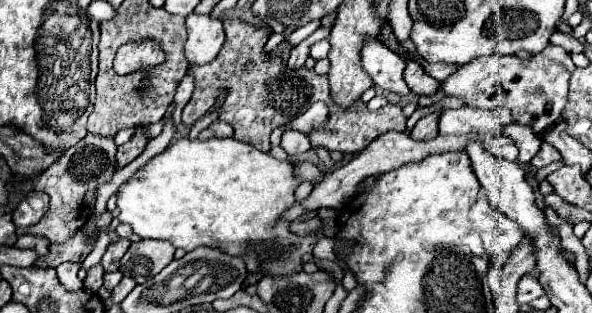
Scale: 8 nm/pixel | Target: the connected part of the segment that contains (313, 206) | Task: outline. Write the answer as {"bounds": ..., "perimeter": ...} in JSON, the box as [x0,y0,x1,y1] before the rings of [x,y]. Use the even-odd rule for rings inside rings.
{"bounds":[286,132,482,220],"perimeter":[[[386,132],[382,136],[378,136],[374,142],[370,142],[370,146],[366,150],[362,150],[354,160],[350,160],[346,166],[326,174],[326,178],[314,186],[312,194],[308,196],[308,200],[304,202],[296,202],[286,214],[286,220],[296,220],[306,208],[308,210],[318,210],[318,208],[342,208],[352,196],[358,194],[358,184],[366,178],[366,176],[374,176],[374,174],[386,174],[390,170],[396,170],[400,166],[406,164],[416,164],[422,162],[424,158],[428,158],[430,154],[444,154],[444,152],[452,152],[452,150],[464,150],[468,146],[468,142],[478,140],[482,134],[480,132],[470,132],[464,136],[440,136],[440,138],[432,138],[426,142],[414,142],[410,136],[404,136],[400,132]]]}

